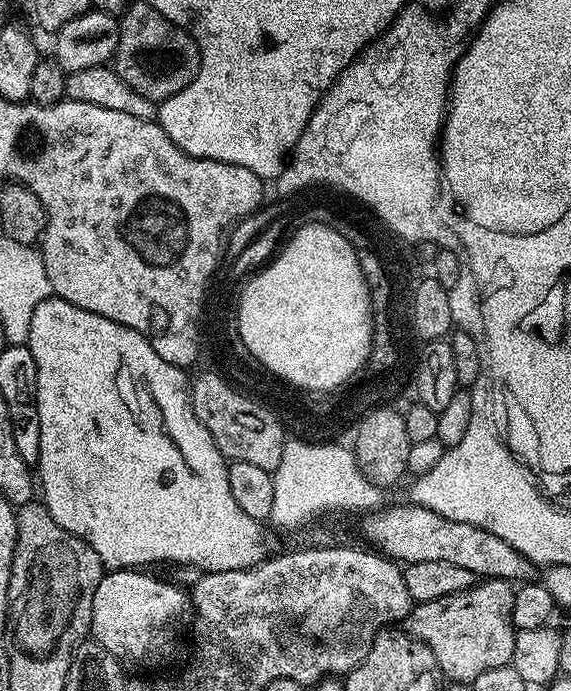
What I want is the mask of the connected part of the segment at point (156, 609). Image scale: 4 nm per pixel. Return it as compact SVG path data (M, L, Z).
M112 570L94 590L91 635L124 666L158 663L167 654L168 643L175 638L184 615L190 612L190 596L181 585L148 572Z

